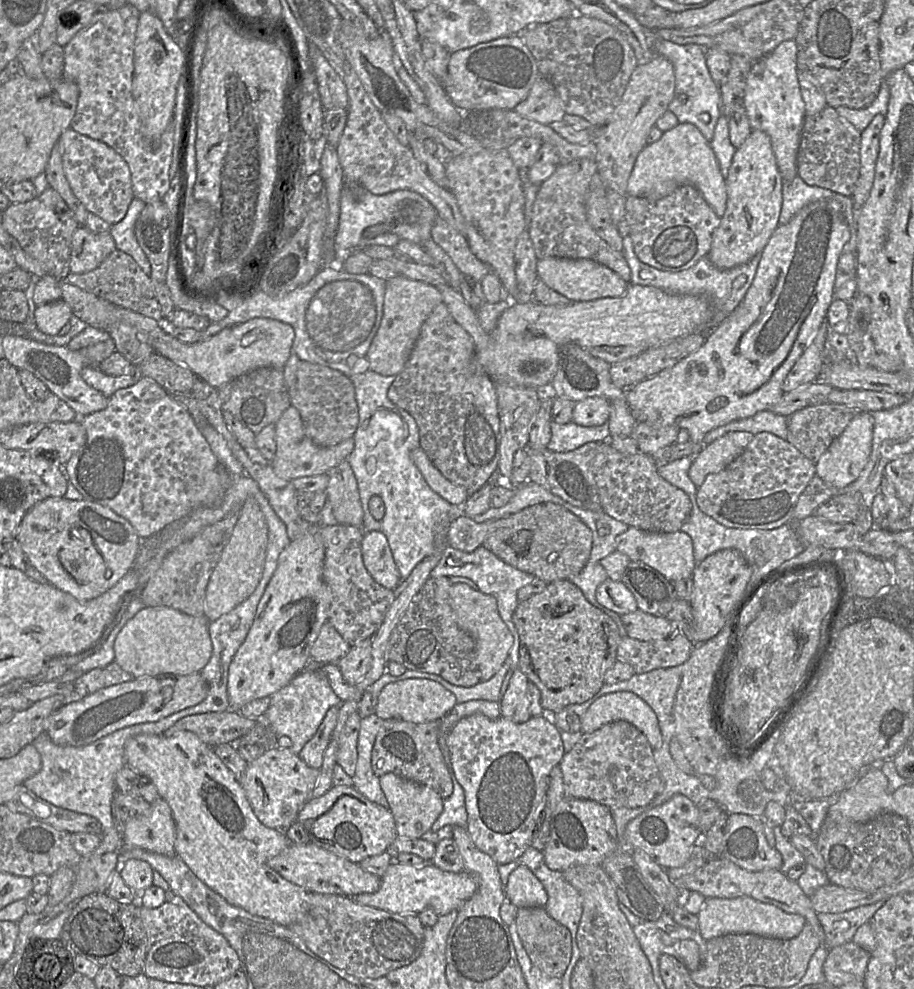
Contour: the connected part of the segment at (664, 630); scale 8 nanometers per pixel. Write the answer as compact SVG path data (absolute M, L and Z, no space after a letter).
M636 610L621 616L626 635L630 638L651 641L664 638L671 631L671 622L667 617Z

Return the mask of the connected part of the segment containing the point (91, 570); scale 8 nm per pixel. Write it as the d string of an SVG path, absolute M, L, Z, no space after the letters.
M64 497L35 504L24 516L16 539L48 583L79 601L99 596L128 573L137 561L142 541L131 524L111 509Z

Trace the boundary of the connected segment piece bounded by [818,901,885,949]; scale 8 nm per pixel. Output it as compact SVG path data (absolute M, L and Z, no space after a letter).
M879 901L839 913L818 914L825 934L822 946L830 949L851 942L857 929L864 923L869 923L874 913L884 903L885 901Z

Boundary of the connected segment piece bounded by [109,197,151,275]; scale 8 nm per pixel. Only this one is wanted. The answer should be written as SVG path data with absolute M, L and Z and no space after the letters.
M134 197L129 205L127 214L118 223L111 225L109 233L113 237L116 249L130 255L140 268L147 274L150 274L150 262L140 247L135 236L135 222L144 209L146 203Z

